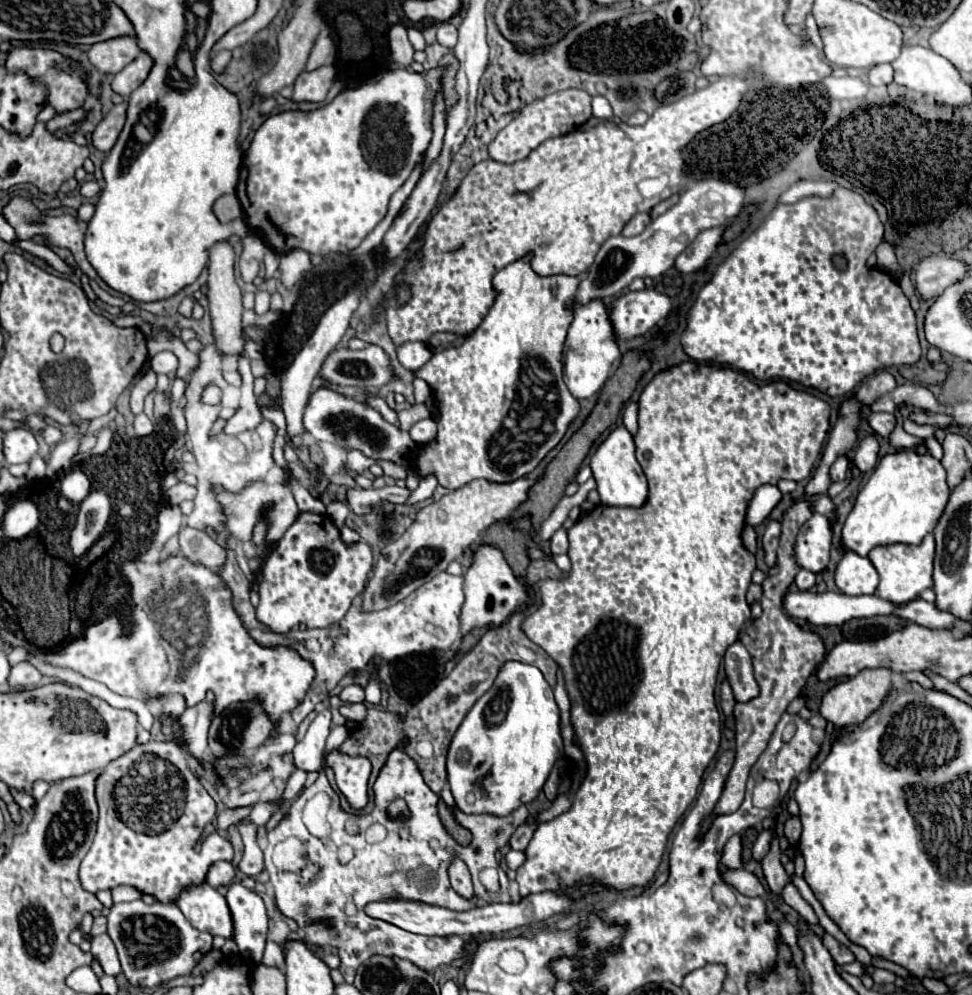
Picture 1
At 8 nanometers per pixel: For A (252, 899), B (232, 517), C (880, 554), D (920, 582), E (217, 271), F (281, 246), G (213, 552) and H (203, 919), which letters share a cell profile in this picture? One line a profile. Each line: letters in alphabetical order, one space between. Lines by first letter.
A
B
C D
E
F
G
H

